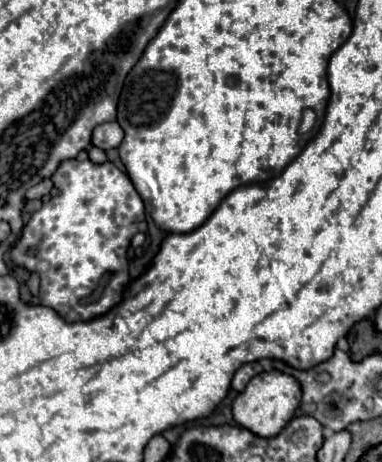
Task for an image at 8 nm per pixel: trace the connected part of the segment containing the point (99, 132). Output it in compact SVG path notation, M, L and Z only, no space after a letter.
M116 121L112 123L102 123L94 129L92 133L92 145L108 151L112 147L118 147L120 141L124 139L124 131L120 129L120 125Z

